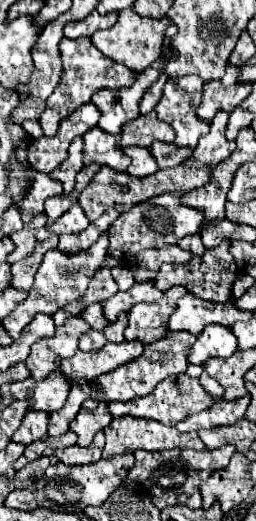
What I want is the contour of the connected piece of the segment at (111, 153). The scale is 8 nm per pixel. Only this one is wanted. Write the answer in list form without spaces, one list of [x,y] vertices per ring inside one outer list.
[[[94,127],[82,139],[84,139],[84,149],[82,149],[84,165],[98,163],[102,167],[106,165],[122,173],[130,165],[130,159],[126,159],[126,155],[118,147],[118,135],[106,135],[104,131],[98,131],[98,127]]]

